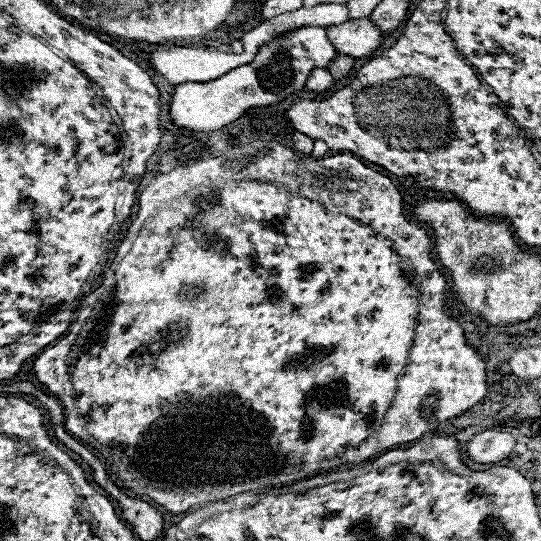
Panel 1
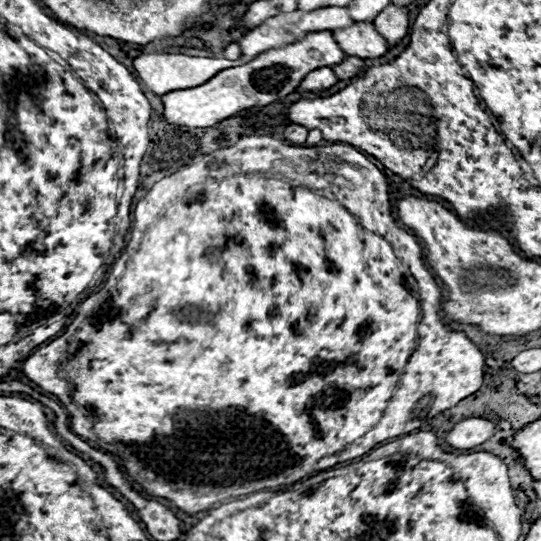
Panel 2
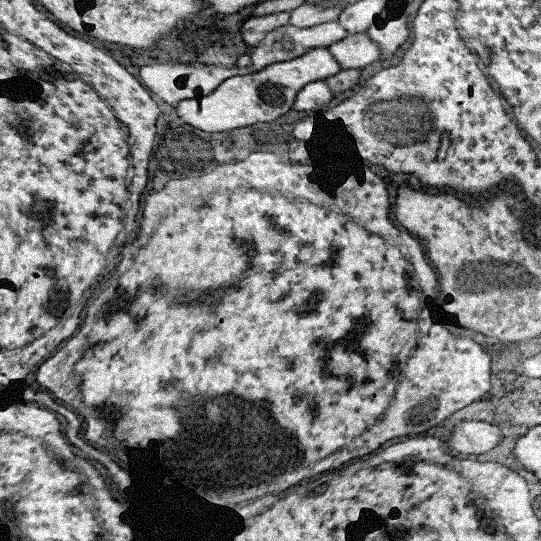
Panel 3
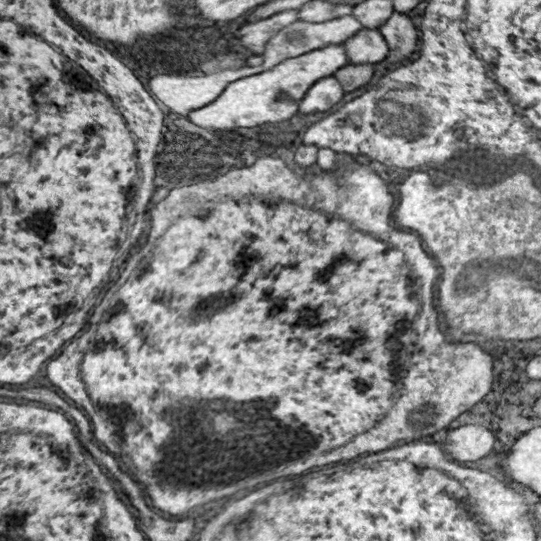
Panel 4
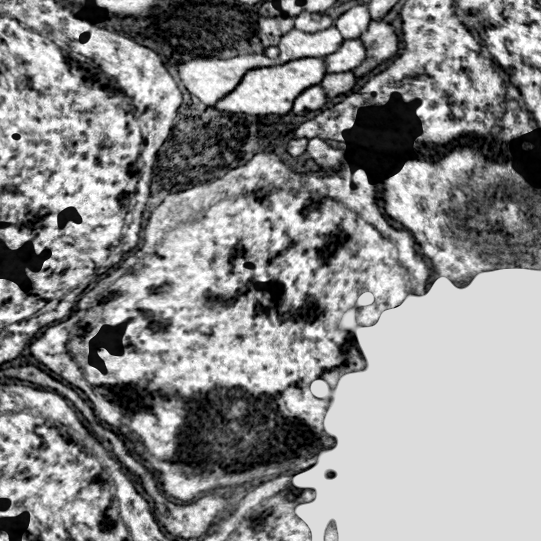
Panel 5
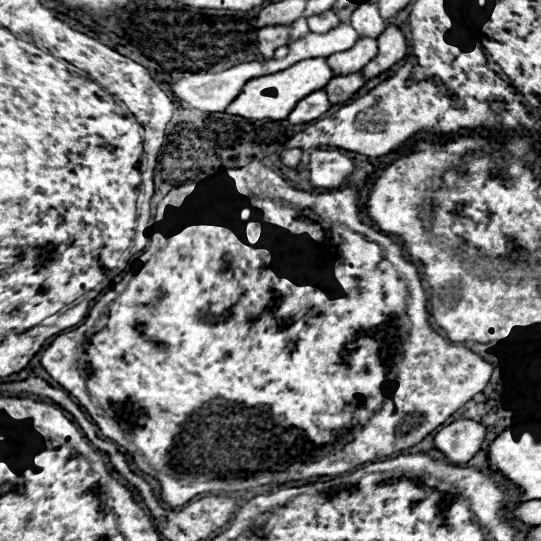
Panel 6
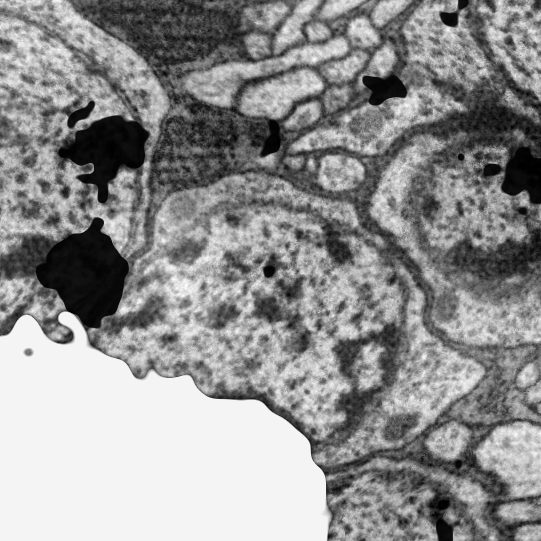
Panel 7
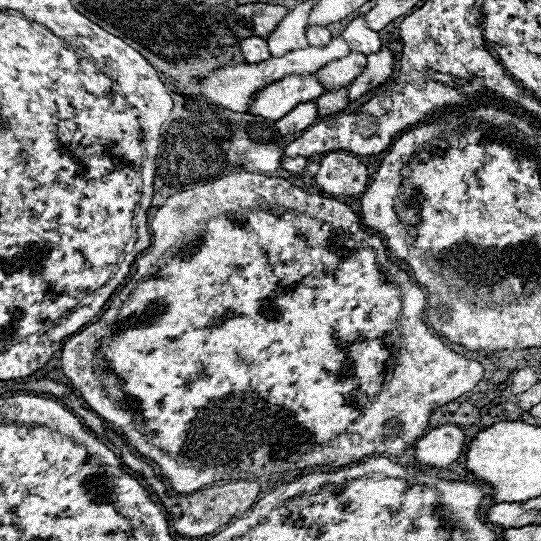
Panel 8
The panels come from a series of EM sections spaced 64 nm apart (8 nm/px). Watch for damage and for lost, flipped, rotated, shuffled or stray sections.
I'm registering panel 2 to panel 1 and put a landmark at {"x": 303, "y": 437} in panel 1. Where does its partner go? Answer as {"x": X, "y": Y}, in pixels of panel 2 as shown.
{"x": 307, "y": 438}

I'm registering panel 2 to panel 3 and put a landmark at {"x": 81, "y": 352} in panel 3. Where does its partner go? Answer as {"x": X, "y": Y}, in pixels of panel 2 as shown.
{"x": 72, "y": 349}

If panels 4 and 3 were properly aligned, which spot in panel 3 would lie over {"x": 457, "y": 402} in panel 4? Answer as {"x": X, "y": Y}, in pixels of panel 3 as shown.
{"x": 455, "y": 399}

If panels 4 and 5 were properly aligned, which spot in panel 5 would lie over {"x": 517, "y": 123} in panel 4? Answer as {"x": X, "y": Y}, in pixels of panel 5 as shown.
{"x": 509, "y": 117}

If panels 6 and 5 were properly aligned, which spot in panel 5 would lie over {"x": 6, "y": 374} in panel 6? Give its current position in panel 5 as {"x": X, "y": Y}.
{"x": 3, "y": 363}

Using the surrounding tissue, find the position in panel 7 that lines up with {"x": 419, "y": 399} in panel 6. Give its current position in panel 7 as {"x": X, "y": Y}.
{"x": 416, "y": 399}

